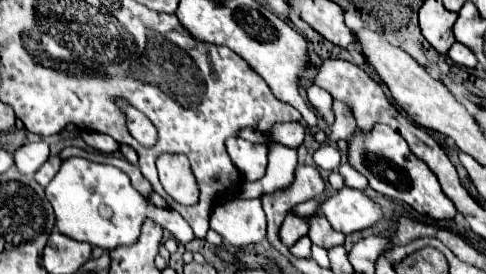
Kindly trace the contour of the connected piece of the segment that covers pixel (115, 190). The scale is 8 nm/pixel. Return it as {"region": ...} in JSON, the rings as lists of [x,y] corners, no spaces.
{"region":[[[68,158],[46,186],[46,196],[54,208],[56,226],[62,234],[104,250],[114,250],[122,244],[134,244],[140,236],[144,220],[160,222],[162,228],[169,231],[179,243],[186,244],[194,240],[192,228],[188,228],[186,220],[176,210],[150,204],[144,196],[140,196],[138,190],[134,190],[130,178],[114,166],[96,164],[86,158]]]}

